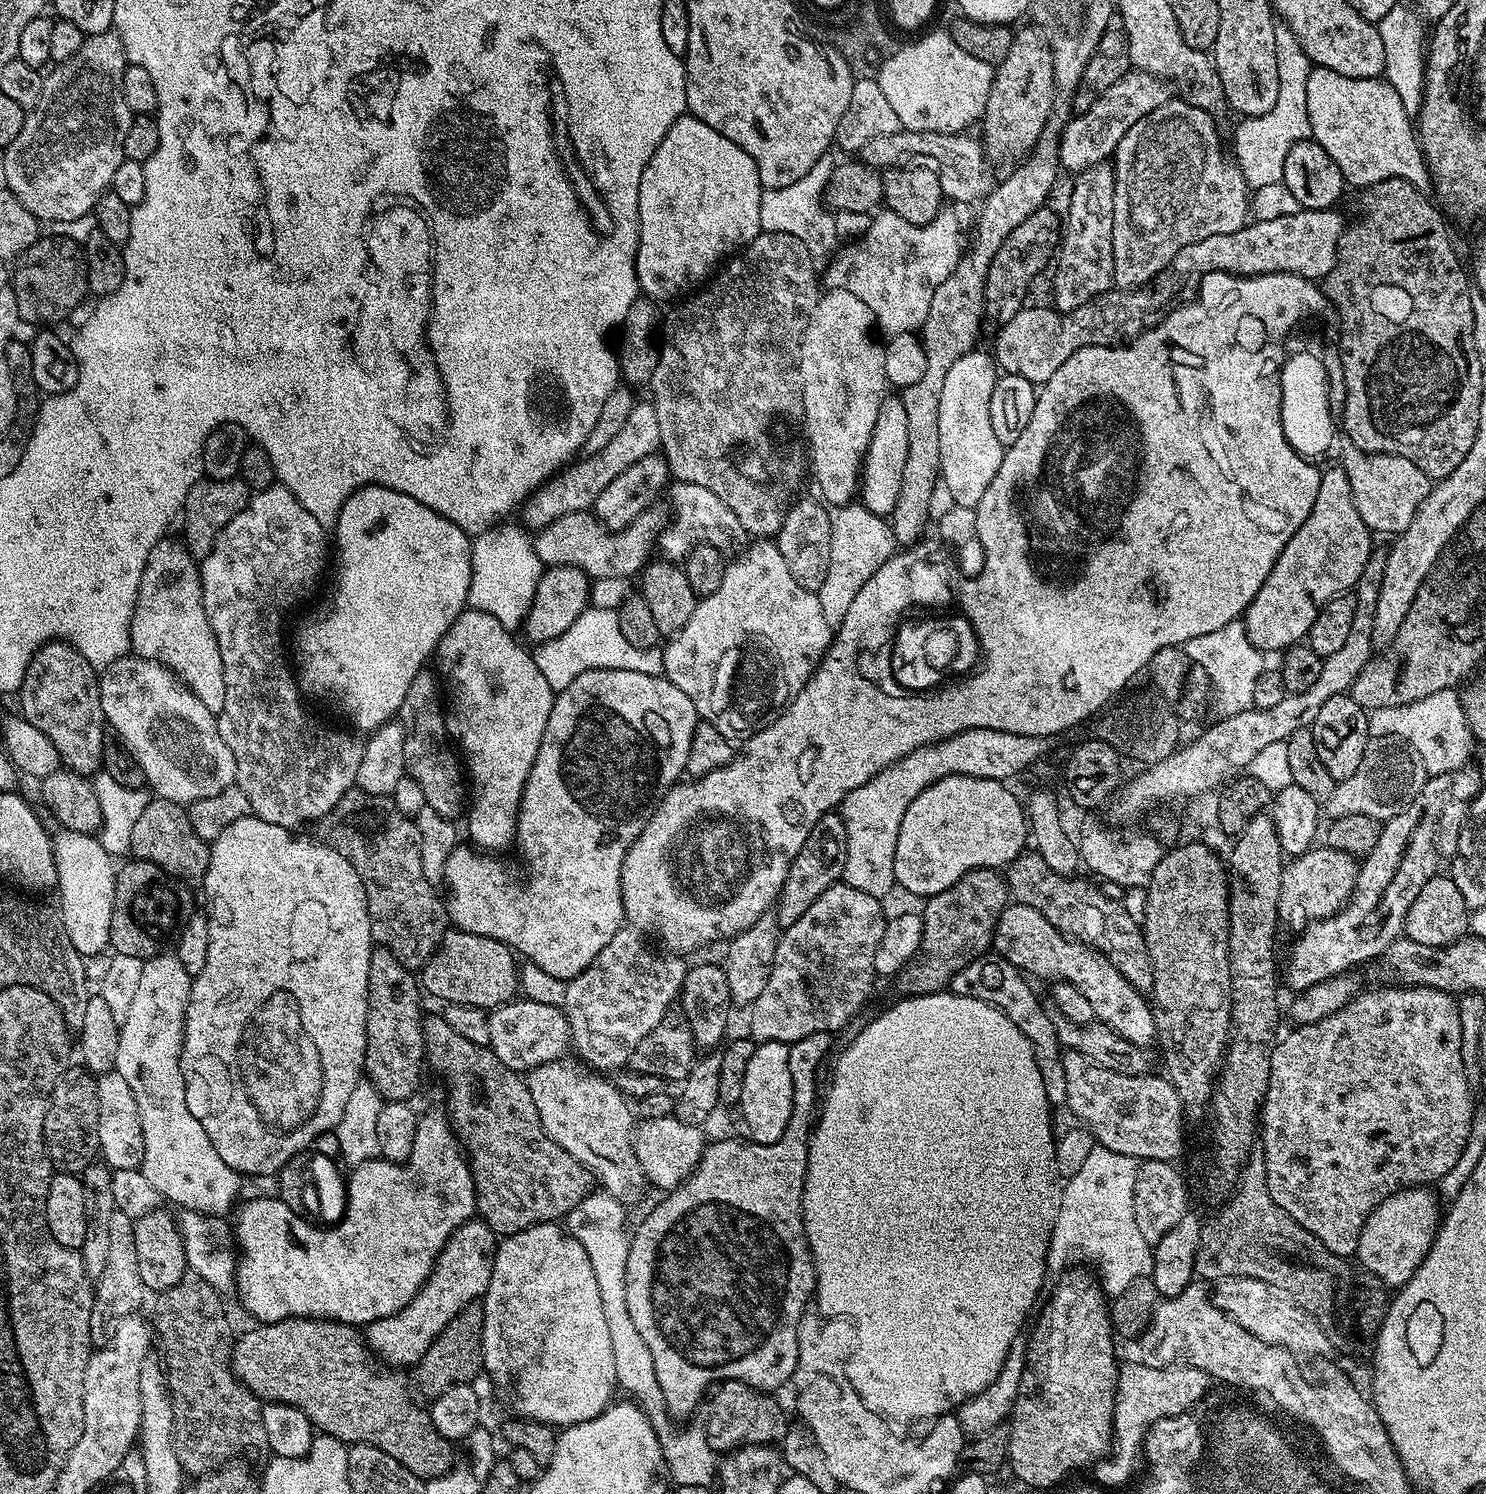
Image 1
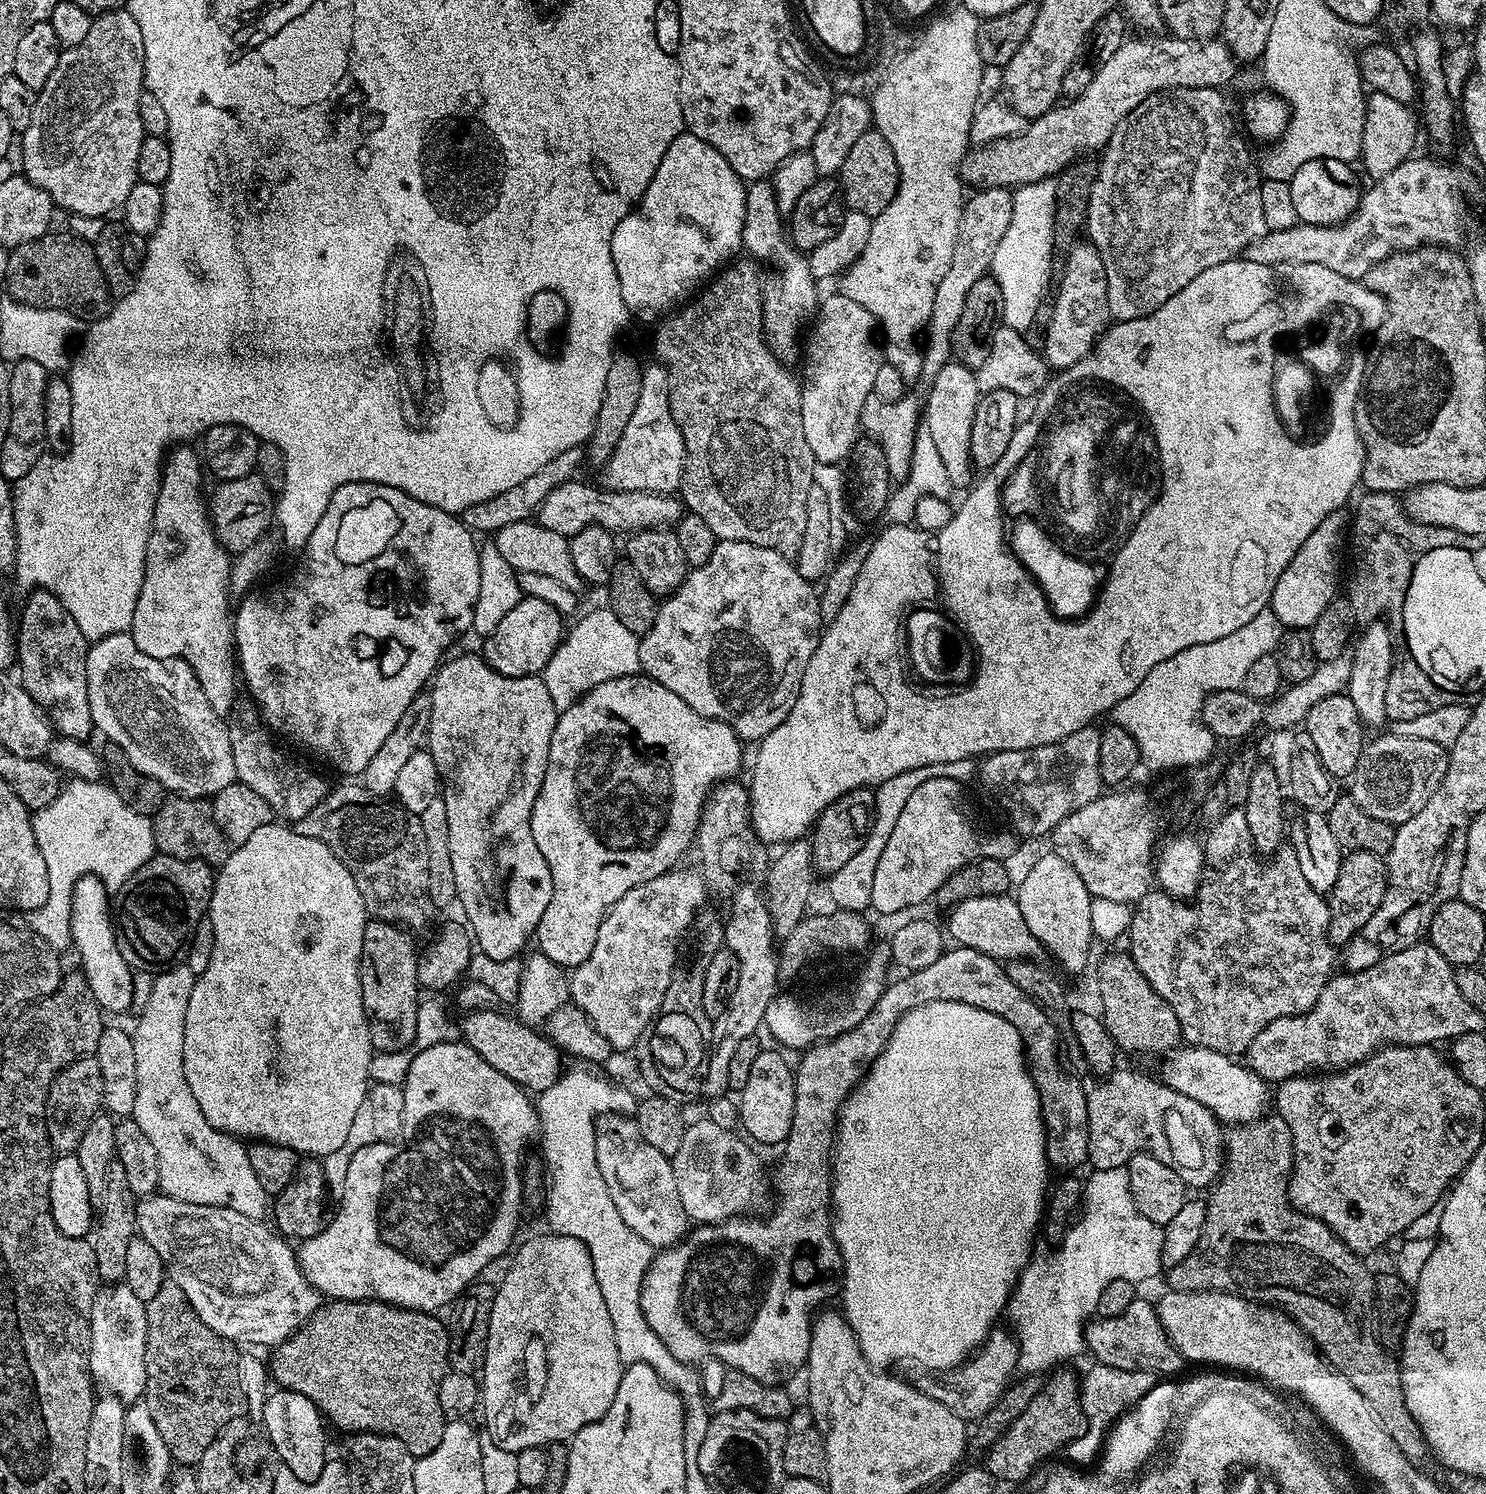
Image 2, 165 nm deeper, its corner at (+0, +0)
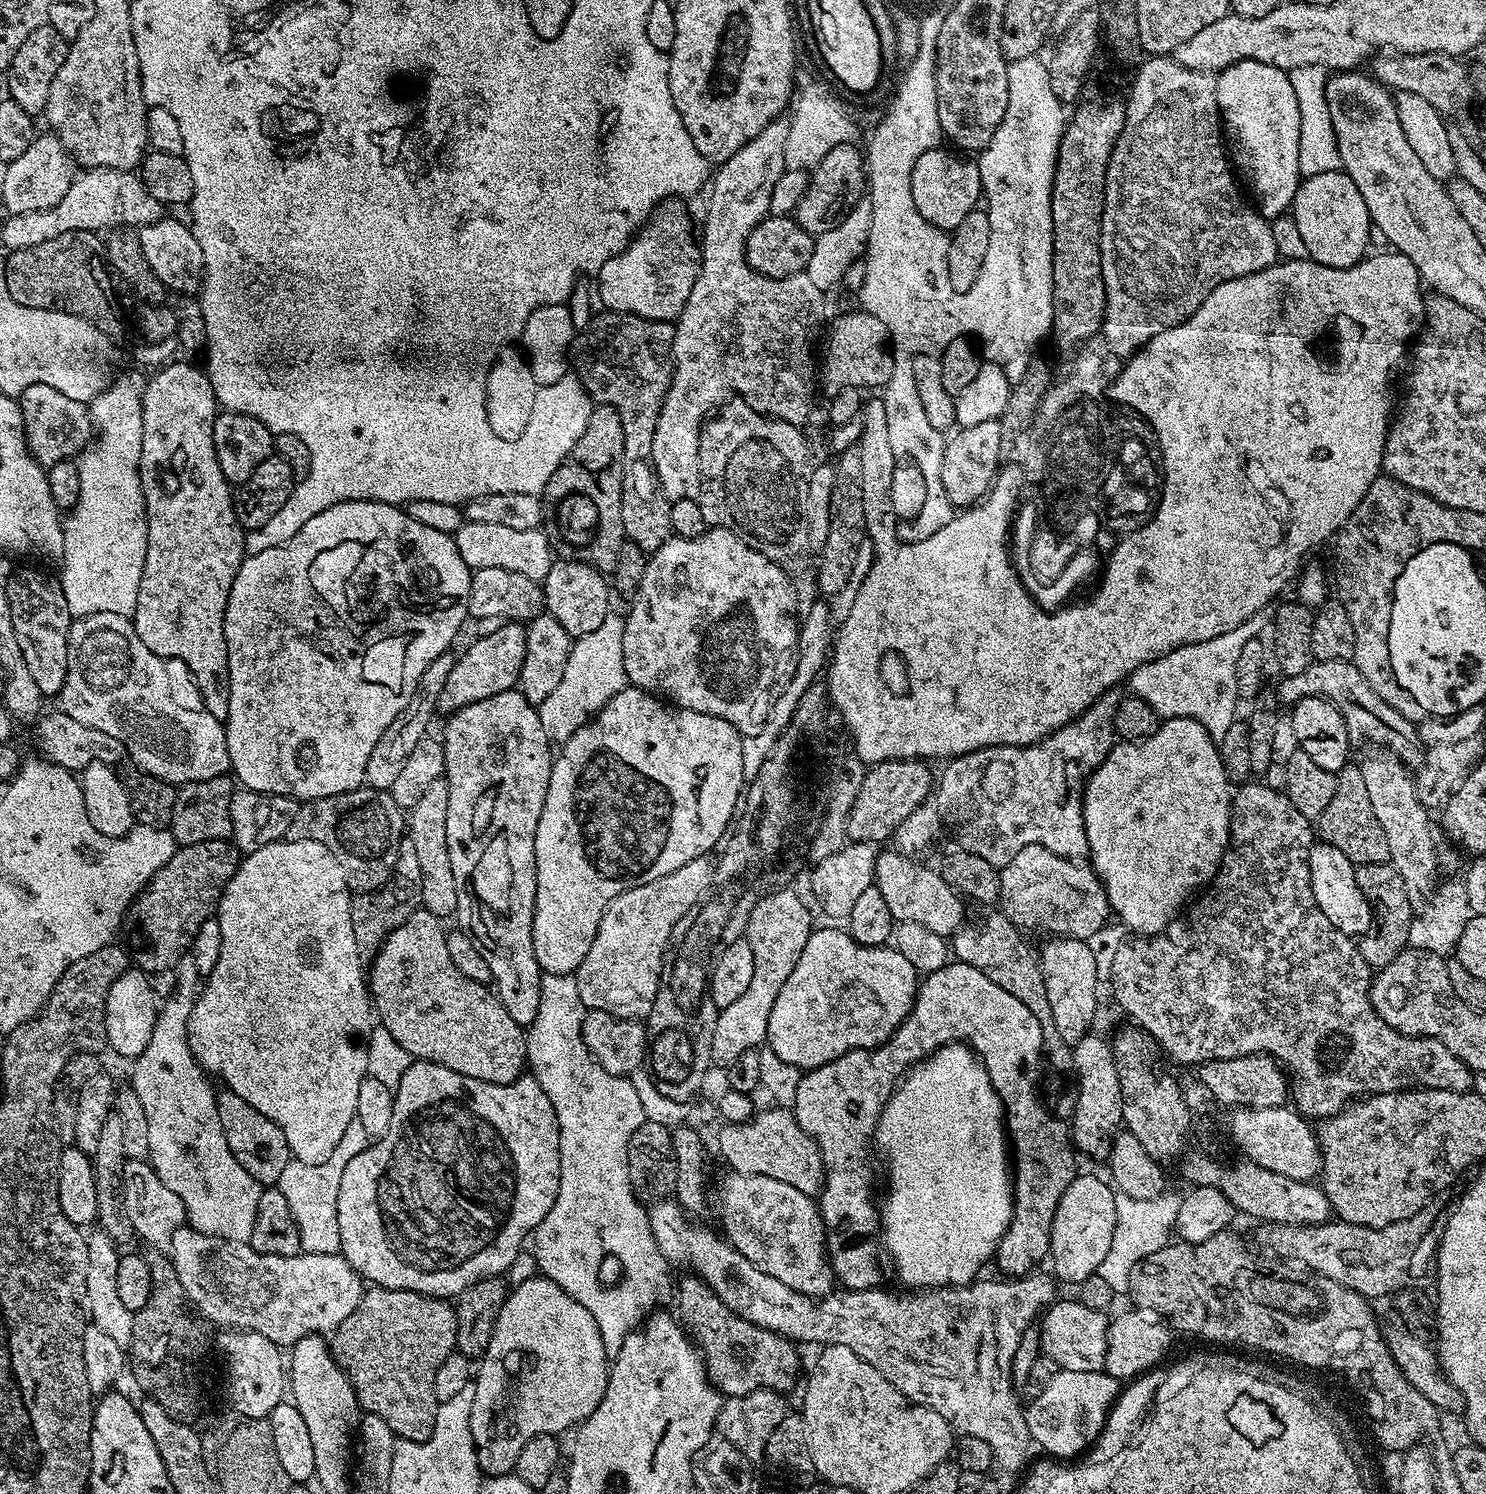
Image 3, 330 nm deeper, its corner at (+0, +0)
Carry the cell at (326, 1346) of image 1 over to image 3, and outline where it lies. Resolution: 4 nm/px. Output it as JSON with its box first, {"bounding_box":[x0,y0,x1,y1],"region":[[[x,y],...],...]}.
{"bounding_box":[330,1287,458,1442],"region":[[[369,1287],[358,1302],[354,1314],[346,1318],[331,1333],[330,1347],[336,1364],[348,1375],[350,1386],[358,1398],[361,1409],[378,1414],[386,1426],[401,1440],[422,1442],[434,1434],[434,1426],[440,1409],[439,1398],[434,1394],[434,1374],[442,1362],[456,1351],[458,1318],[456,1309],[447,1299],[424,1296],[420,1292],[407,1292],[397,1288]]]}

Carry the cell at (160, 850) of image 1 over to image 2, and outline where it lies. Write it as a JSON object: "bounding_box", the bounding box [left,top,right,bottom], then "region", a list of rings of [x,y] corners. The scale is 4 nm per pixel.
{"bounding_box":[152,795,230,866],"region":[[[169,795],[162,810],[152,817],[156,852],[161,856],[173,856],[179,860],[201,860],[213,866],[226,862],[230,845],[228,839],[218,830],[214,822],[214,810],[211,799],[199,796]]]}

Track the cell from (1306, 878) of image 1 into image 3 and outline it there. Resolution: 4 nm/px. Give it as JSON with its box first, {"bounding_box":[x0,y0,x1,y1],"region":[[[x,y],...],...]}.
{"bounding_box":[1356,862,1414,970],"region":[[[1391,862],[1387,864],[1358,864],[1356,865],[1356,881],[1358,890],[1366,898],[1372,911],[1373,925],[1371,929],[1359,937],[1358,947],[1362,958],[1374,970],[1385,968],[1408,945],[1408,935],[1414,917],[1414,909],[1410,902],[1410,894],[1406,894],[1406,882],[1402,882],[1402,874]]]}

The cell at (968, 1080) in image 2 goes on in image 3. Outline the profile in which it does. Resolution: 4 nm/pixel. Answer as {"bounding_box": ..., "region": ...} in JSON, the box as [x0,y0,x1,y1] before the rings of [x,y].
{"bounding_box":[875,1042,1014,1290],"region":[[[963,1042],[944,1044],[937,1052],[921,1060],[895,1085],[894,1091],[880,1112],[880,1120],[876,1123],[875,1147],[884,1155],[888,1163],[888,1193],[884,1196],[884,1204],[879,1205],[880,1231],[882,1244],[892,1255],[892,1264],[896,1267],[896,1276],[912,1290],[927,1290],[930,1288],[947,1288],[971,1284],[981,1275],[980,1267],[991,1261],[996,1254],[1000,1239],[1006,1234],[1012,1222],[1012,1201],[1014,1199],[1014,1180],[1010,1175],[1010,1140],[1006,1135],[1006,1117],[1004,1105],[1000,1103],[1000,1095],[990,1082],[984,1062]]]}

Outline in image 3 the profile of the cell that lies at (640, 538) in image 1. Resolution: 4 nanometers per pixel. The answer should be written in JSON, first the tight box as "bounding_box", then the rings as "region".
{"bounding_box":[454,522,554,582],"region":[[[464,522],[455,532],[454,539],[458,554],[462,554],[462,562],[466,562],[466,566],[473,570],[498,566],[498,570],[514,570],[514,574],[526,574],[526,578],[543,582],[554,559],[554,548],[548,539],[548,533],[540,528],[514,530],[507,526]]]}

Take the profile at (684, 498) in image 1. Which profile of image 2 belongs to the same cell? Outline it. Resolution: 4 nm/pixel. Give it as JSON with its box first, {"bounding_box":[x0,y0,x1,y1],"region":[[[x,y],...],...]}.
{"bounding_box":[535,478,682,538],"region":[[[580,478],[562,482],[546,494],[546,502],[537,510],[535,523],[571,538],[584,528],[597,524],[600,528],[639,530],[675,525],[682,515],[682,504],[675,495],[659,492],[614,492],[592,484],[583,484]]]}

